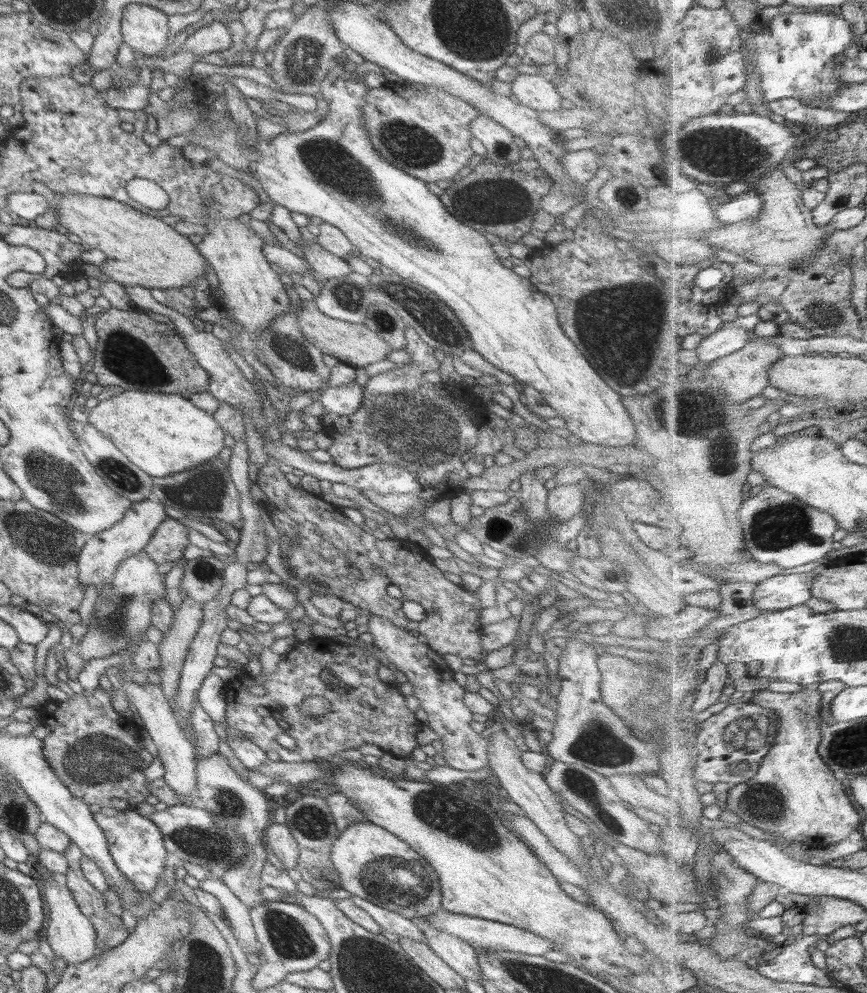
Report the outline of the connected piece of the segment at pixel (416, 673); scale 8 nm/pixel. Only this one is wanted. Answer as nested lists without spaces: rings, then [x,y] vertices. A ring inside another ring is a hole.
[[[369,616],[366,623],[367,632],[373,637],[372,643],[395,666],[407,682],[413,685],[413,694],[418,698],[418,706],[427,714],[428,726],[441,737],[441,751],[437,753],[437,763],[455,768],[455,770],[479,770],[488,766],[486,754],[488,737],[481,736],[469,727],[470,710],[463,704],[463,687],[453,681],[454,672],[447,667],[440,655],[432,651],[426,644],[419,643],[409,635],[409,631],[392,625],[386,618]]]

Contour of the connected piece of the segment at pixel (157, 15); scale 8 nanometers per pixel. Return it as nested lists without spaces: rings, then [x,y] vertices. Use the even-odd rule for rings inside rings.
[[[141,4],[122,9],[121,42],[136,55],[154,57],[162,52],[168,45],[167,33],[167,16],[159,10]]]

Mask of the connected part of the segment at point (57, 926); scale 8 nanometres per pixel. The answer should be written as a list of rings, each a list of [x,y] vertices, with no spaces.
[[[40,871],[40,892],[42,900],[47,904],[47,924],[45,924],[45,940],[53,952],[53,957],[61,958],[67,966],[79,964],[94,957],[95,952],[95,930],[89,924],[87,917],[81,914],[75,904],[71,893],[65,886],[64,875]]]

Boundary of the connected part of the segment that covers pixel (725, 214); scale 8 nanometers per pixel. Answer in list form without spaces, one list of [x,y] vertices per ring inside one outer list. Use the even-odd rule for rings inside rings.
[[[756,191],[741,193],[717,209],[717,218],[725,225],[732,225],[758,217],[764,207],[763,197]]]

